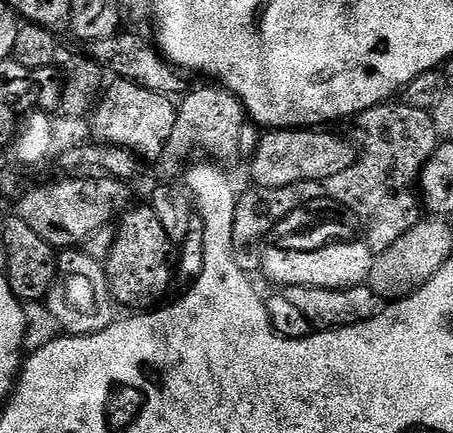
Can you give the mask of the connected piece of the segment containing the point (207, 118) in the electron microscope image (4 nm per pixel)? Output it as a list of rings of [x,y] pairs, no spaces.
[[[222,86],[210,87],[192,87],[178,101],[176,125],[173,126],[173,132],[169,135],[169,140],[164,146],[163,159],[161,161],[163,172],[167,175],[164,177],[178,177],[175,175],[178,174],[179,167],[181,167],[181,172],[184,165],[192,159],[190,156],[194,152],[208,152],[211,155],[208,157],[215,162],[227,162],[223,160],[236,159],[239,156],[238,147],[240,145],[241,125],[249,121],[249,117],[243,111],[243,103],[228,88]]]

